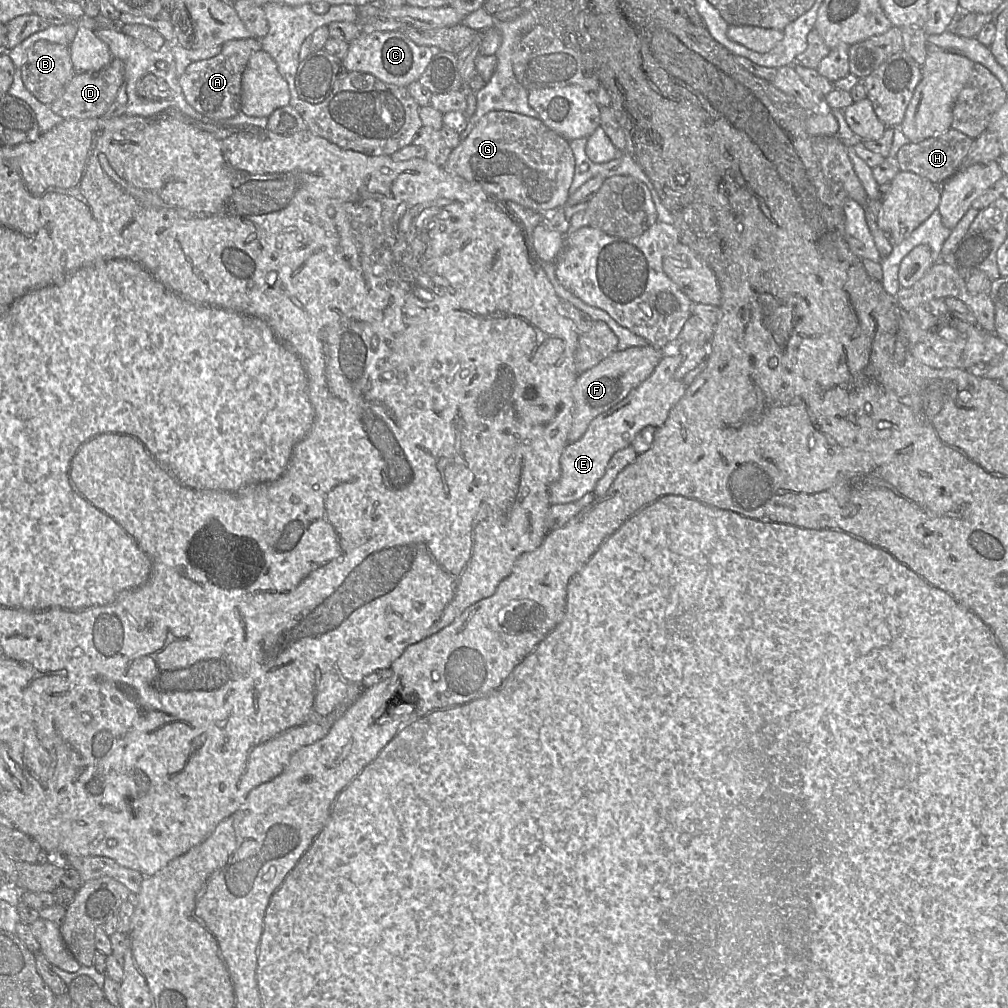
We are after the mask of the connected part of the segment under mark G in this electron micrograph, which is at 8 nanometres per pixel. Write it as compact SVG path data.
M491 111L479 120L467 138L452 149L443 168L480 186L498 200L513 201L538 213L551 213L567 205L575 158L569 140L549 129L540 119L509 111Z

